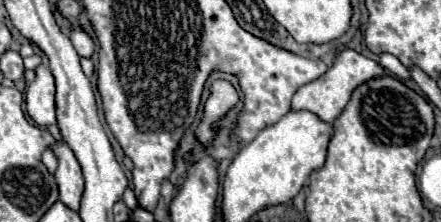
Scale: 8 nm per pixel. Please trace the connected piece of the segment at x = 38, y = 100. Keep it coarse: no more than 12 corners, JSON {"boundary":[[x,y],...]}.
{"boundary":[[45,62],[27,88],[27,114],[55,124],[55,80]]}

